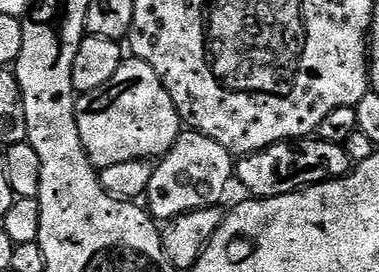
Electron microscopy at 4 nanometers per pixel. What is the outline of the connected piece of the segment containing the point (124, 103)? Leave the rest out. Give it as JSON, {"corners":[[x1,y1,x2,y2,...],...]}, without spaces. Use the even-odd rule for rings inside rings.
{"corners":[[135,58,125,59,106,86,77,99,76,121,82,146,98,170,118,166,118,162,155,161,172,149,182,131,180,115,160,76,149,64]]}

